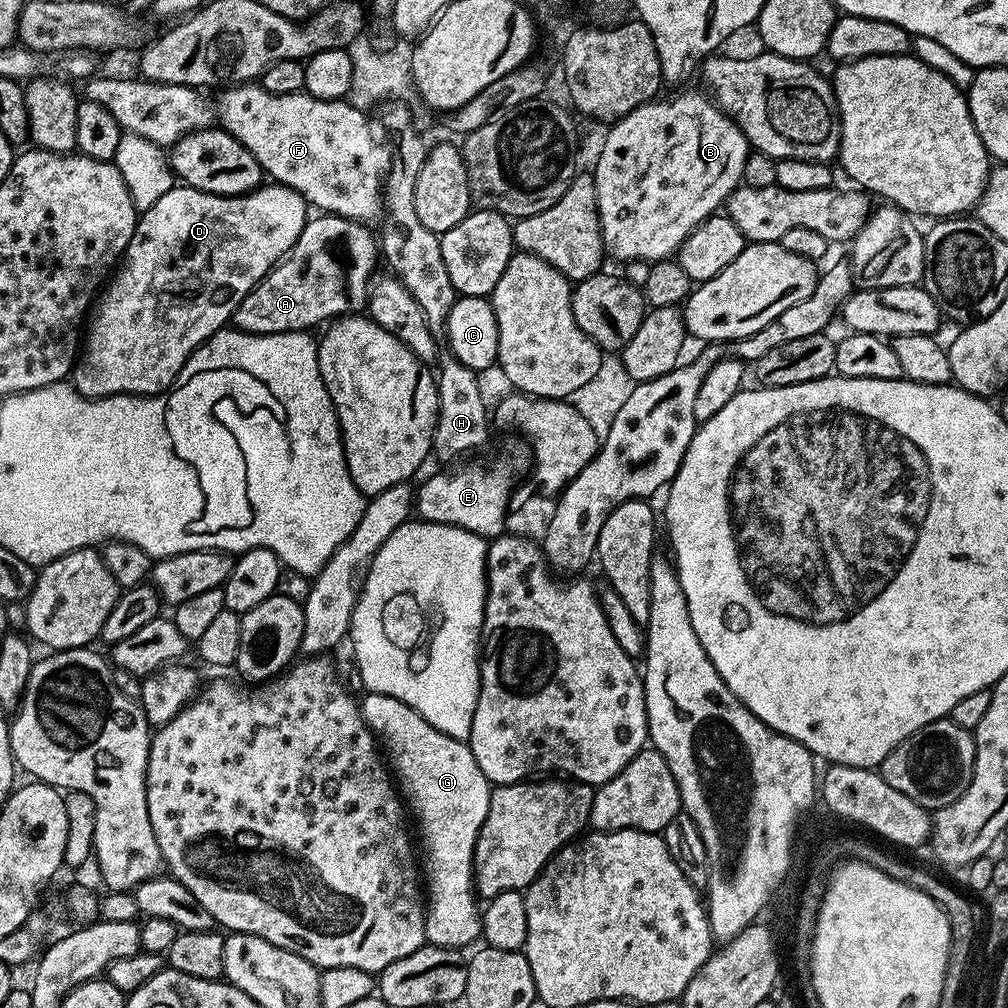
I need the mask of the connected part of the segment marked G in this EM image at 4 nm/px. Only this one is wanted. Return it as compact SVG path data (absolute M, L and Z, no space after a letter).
M368 692L365 697L365 700L359 701L360 716L376 737L383 755L392 756L391 767L394 769L399 791L406 801L406 808L411 819L414 824L414 819L416 819L416 824L420 827L418 844L419 847L420 844L424 847L422 880L426 885L424 939L433 948L464 950L467 944L472 944L475 940L479 941L482 936L482 908L479 903L476 905L478 893L474 887L472 859L476 839L482 830L482 822L486 822L492 788L482 774L478 762L474 762L472 749L465 741L455 740L442 734L434 726L430 726L430 722L426 722L422 714L418 714L410 706L406 706L406 702L398 698L383 696L377 692Z

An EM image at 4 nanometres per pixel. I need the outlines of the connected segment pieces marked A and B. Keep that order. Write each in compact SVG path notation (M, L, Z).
M316 214L313 220L311 217L300 229L300 234L295 237L291 248L287 249L271 270L256 283L254 290L250 290L246 298L242 298L242 302L234 310L231 323L239 331L255 336L303 332L312 330L315 324L323 325L333 318L363 309L368 299L370 281L373 279L372 271L376 268L376 256L378 260L378 240L377 237L376 240L372 237L372 231L371 227L356 220L343 220L341 216Z
M680 92L677 96L672 96L669 100L657 98L649 100L648 103L630 110L621 120L615 121L608 132L608 137L604 140L604 145L600 148L600 157L596 160L596 209L600 215L600 229L604 239L604 250L609 257L612 256L619 262L629 260L646 260L655 262L657 260L669 259L679 249L680 243L686 239L704 220L717 211L716 208L727 201L728 196L735 188L741 187L744 178L744 167L746 158L750 151L750 145L742 130L728 115L720 109L707 95L699 96L696 92Z

